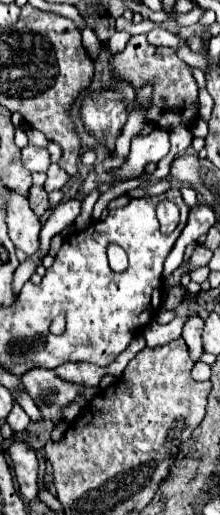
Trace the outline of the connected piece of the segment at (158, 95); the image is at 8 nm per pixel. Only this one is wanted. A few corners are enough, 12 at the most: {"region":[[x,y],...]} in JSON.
{"region":[[133,36],[113,58],[119,80],[153,86],[147,122],[197,120],[197,82],[173,48]]}

